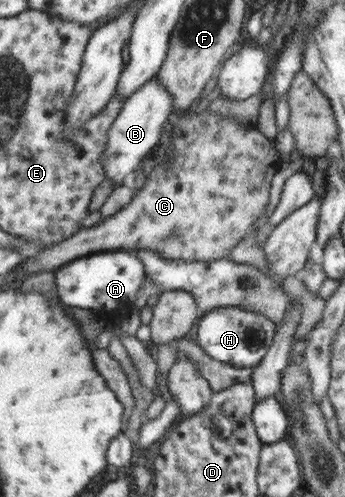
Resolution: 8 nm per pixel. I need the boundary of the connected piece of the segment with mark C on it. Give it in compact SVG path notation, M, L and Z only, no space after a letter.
M188 110L188 112L182 114L176 121L176 124L172 125L174 158L168 158L170 166L168 164L159 164L155 167L155 170L150 172L150 177L146 179L144 186L134 196L134 200L126 204L127 206L120 210L114 216L109 217L106 220L102 220L98 225L88 228L80 229L74 236L64 240L61 243L52 245L48 250L44 250L42 254L38 256L32 256L32 258L26 258L23 262L17 266L16 274L18 274L21 280L24 280L30 276L36 274L36 272L48 272L59 269L62 265L68 264L79 257L86 257L92 253L106 252L109 250L123 250L126 247L131 249L154 249L158 251L162 257L172 260L182 261L216 261L218 259L229 258L232 249L242 243L246 238L250 238L254 234L254 226L256 222L260 220L268 211L268 204L270 204L270 186L272 186L272 178L274 174L280 170L280 156L278 156L278 150L276 150L276 140L268 140L268 136L264 136L264 132L260 132L256 126L250 128L250 126L242 126L240 122L234 122L232 119L222 118L222 116L212 114L210 110L203 110L203 112L194 112L194 110Z

